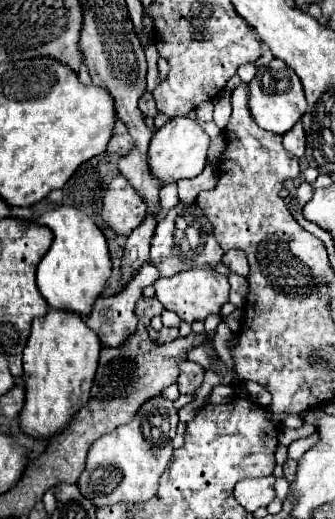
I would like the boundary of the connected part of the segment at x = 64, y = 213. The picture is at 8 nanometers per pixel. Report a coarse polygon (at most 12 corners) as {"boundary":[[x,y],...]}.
{"boundary":[[68,205],[34,217],[54,233],[36,285],[86,317],[112,275],[106,237]]}

